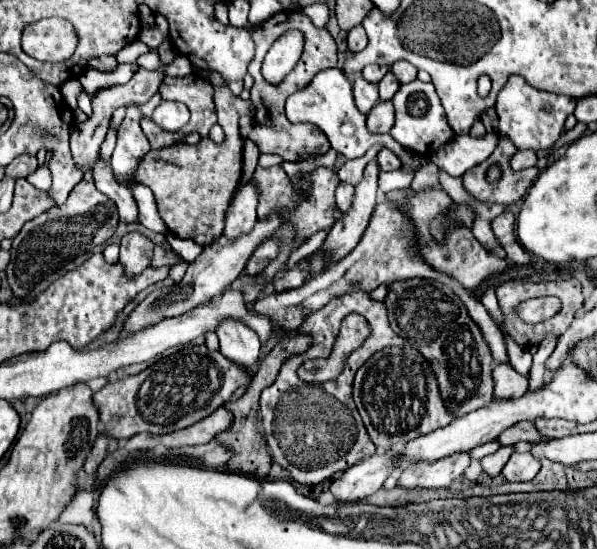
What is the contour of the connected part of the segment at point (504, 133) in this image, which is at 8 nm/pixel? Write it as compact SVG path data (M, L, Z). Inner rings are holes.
M513 75L505 83L505 87L499 91L499 97L495 103L495 111L499 117L497 133L501 137L511 139L511 143L515 143L515 147L519 151L525 151L525 149L545 151L559 139L559 135L563 131L563 123L565 123L567 115L573 113L575 103L577 101L567 95L555 95L549 91L535 89L529 83L525 83L523 77Z

